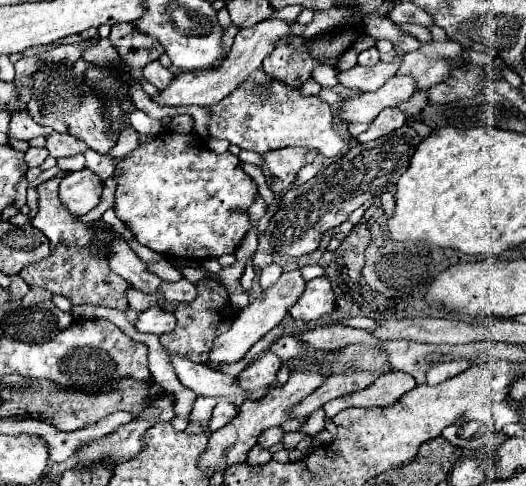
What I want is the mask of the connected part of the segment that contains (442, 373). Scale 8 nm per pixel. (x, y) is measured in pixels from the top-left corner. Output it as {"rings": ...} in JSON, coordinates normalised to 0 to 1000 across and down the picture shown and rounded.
{"rings":[[[865,739],[861,743],[835,745],[816,767],[812,767],[812,792],[835,792],[876,763],[884,763],[895,753],[895,747],[884,739]]]}

